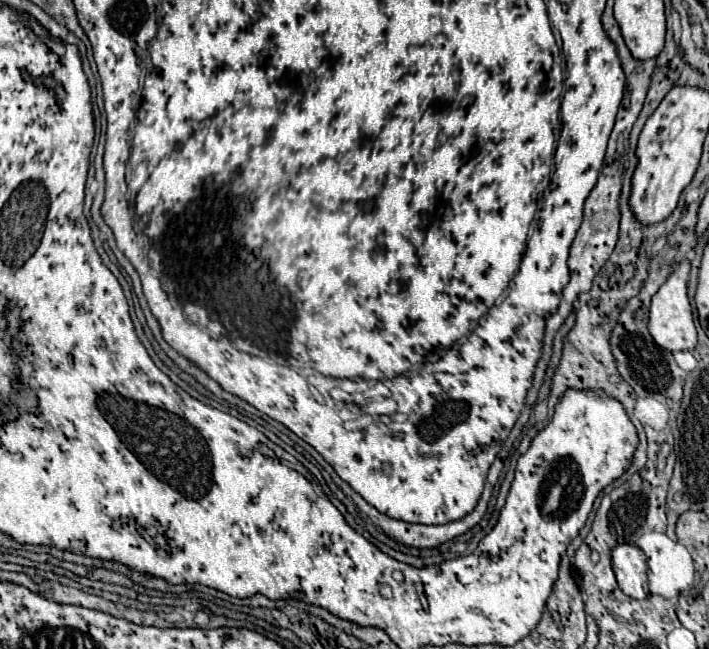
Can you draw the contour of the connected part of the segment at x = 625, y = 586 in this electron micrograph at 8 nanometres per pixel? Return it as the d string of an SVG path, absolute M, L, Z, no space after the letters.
M621 544L613 548L612 565L617 584L627 596L635 600L643 600L645 596L649 596L647 560L641 548L631 544Z

